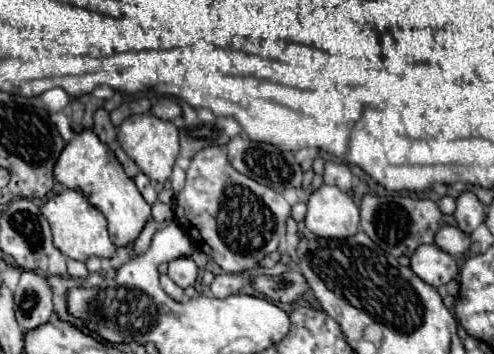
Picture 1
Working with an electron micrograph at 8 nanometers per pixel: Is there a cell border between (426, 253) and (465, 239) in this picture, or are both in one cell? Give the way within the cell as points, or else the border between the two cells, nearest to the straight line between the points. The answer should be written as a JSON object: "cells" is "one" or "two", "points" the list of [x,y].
{"cells":"two","points":[[434,243],[437,244],[437,246],[439,246],[441,250],[444,250],[445,252],[452,254],[454,257],[457,257]]}

